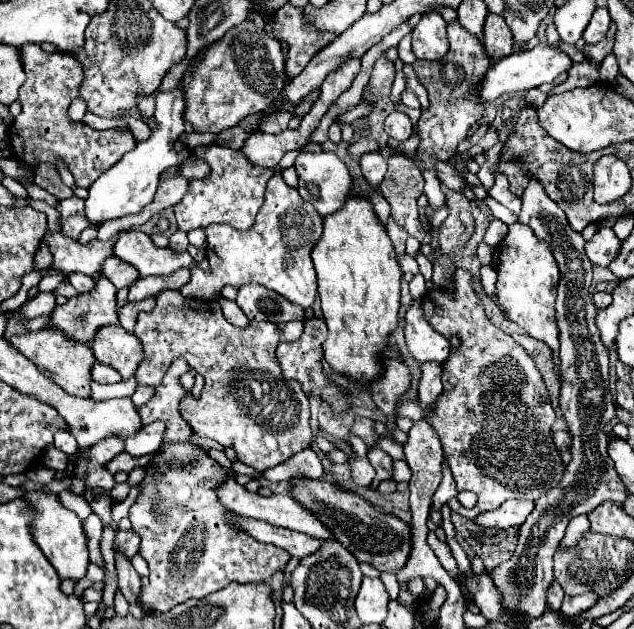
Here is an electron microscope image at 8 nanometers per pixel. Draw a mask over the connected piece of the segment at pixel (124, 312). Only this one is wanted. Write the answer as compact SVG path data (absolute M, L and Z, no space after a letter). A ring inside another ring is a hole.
M150 297L150 299L144 299L144 301L134 301L134 303L128 303L124 305L120 311L118 311L118 317L120 317L120 325L124 329L134 329L136 325L136 317L140 311L152 311L156 305L156 299Z

